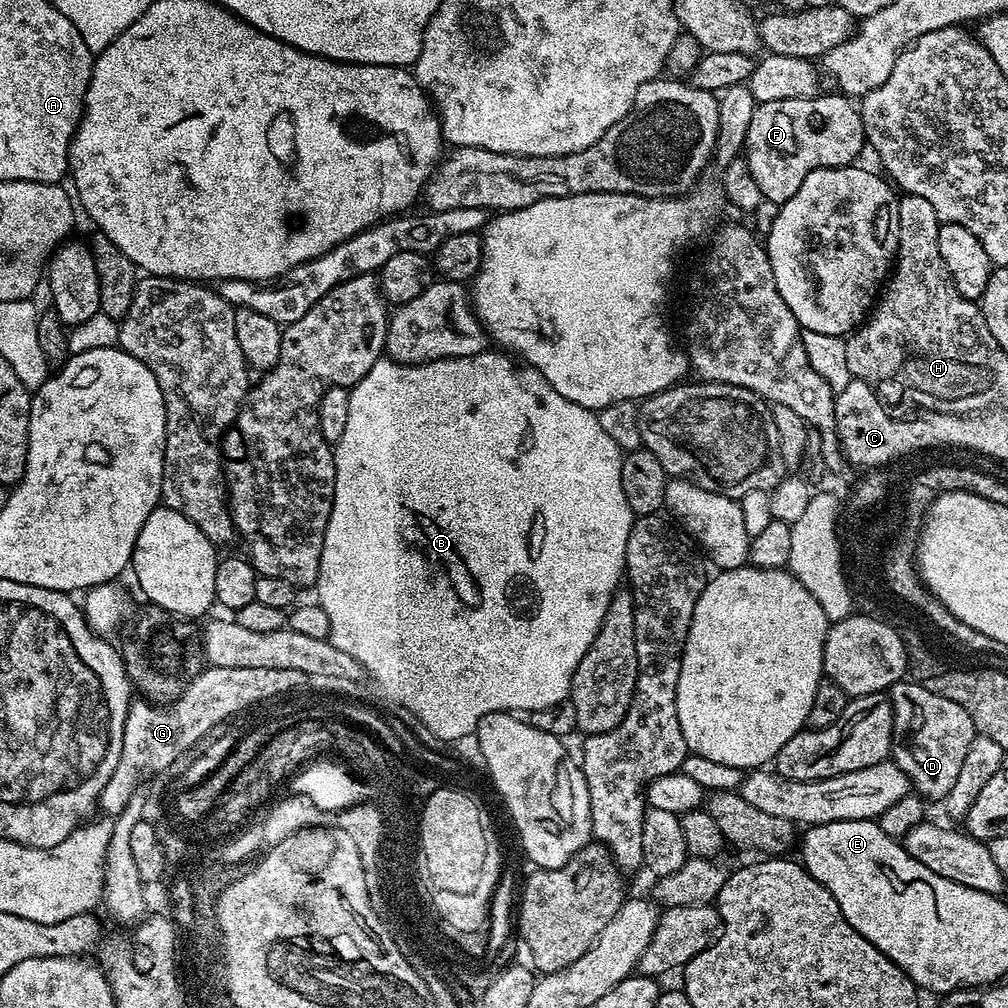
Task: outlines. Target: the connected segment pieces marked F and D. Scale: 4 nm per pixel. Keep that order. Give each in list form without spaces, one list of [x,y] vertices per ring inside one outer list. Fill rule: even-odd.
[[[817,94],[811,100],[786,98],[778,102],[757,104],[754,118],[750,118],[750,130],[742,159],[758,186],[761,197],[772,206],[785,204],[798,186],[816,168],[847,168],[863,148],[864,123],[860,109],[843,94],[823,96]]]
[[[905,678],[890,689],[892,729],[898,737],[898,742],[892,745],[890,760],[907,774],[909,785],[925,801],[940,802],[954,787],[966,750],[970,750],[970,742],[974,742],[978,733],[970,714],[958,702],[926,690],[923,682],[911,684],[910,680]]]

